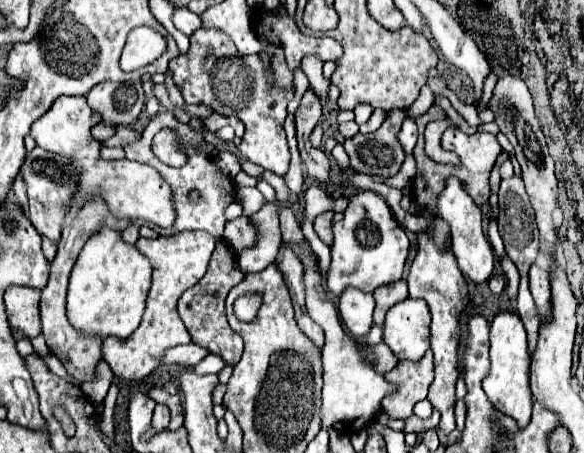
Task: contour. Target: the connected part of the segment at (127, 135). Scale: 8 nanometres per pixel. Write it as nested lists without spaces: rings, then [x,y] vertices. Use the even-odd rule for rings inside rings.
[[[118,126],[116,128],[116,134],[102,142],[103,146],[115,147],[115,146],[130,146],[132,142],[136,142],[140,138],[140,134],[136,130],[132,130],[130,126]]]

